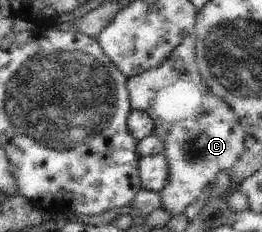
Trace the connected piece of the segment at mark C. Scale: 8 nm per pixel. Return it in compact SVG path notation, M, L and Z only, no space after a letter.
M190 33L172 52L171 55L164 60L159 67L147 70L142 74L130 77L127 79L127 89L129 90L131 110L144 111L150 118L154 121L153 133L163 142L164 145L164 156L166 157L166 162L168 163L168 180L166 186L162 189L160 193L161 196L161 206L164 210L167 210L171 216L181 215L185 212L186 207L192 202L198 200L198 196L202 194L202 190L212 184L216 177L223 170L231 169L240 158L240 155L245 151L246 146L244 145L244 140L246 140L246 132L242 128L238 117L235 115L233 108L230 108L229 104L226 104L225 101L219 99L215 94L210 92L210 89L207 87L205 82L202 80L202 77L199 75L199 70L195 61L195 36L194 33Z

